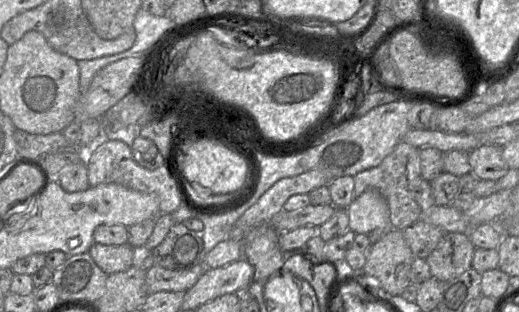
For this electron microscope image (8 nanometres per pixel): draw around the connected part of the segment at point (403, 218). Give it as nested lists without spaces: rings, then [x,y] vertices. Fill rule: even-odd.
[[[400,141],[378,166],[364,170],[353,178],[354,199],[359,197],[367,188],[377,188],[380,191],[388,203],[393,229],[403,230],[420,219],[422,209],[413,199],[413,187],[422,179],[418,148]]]

